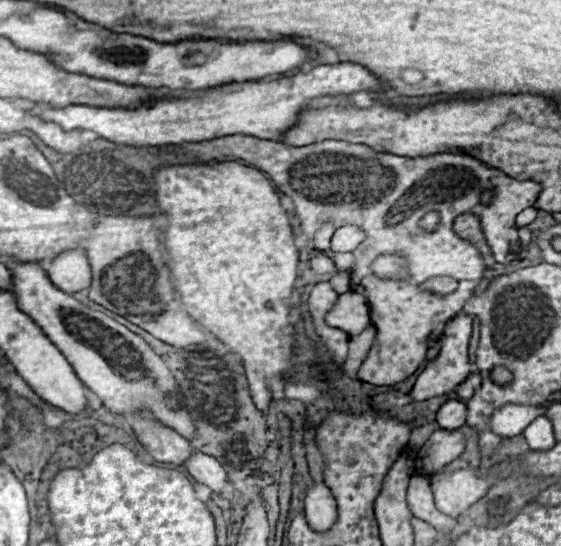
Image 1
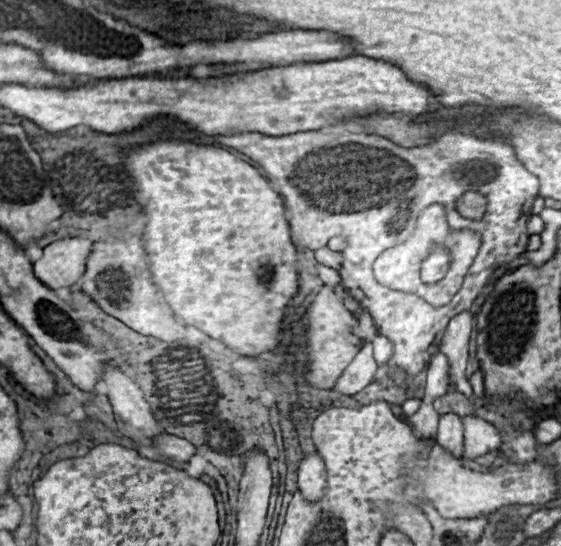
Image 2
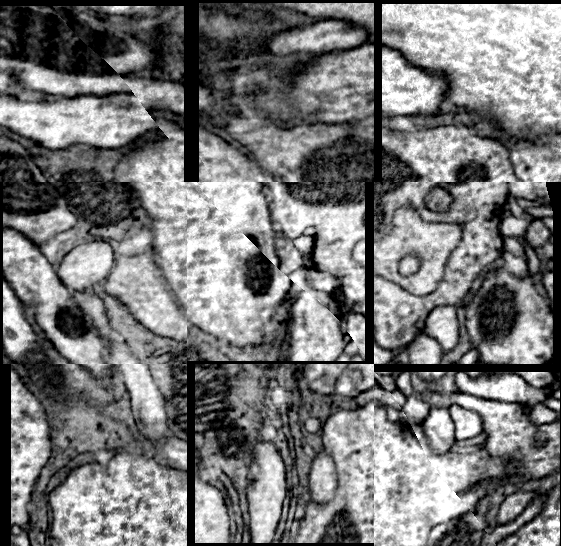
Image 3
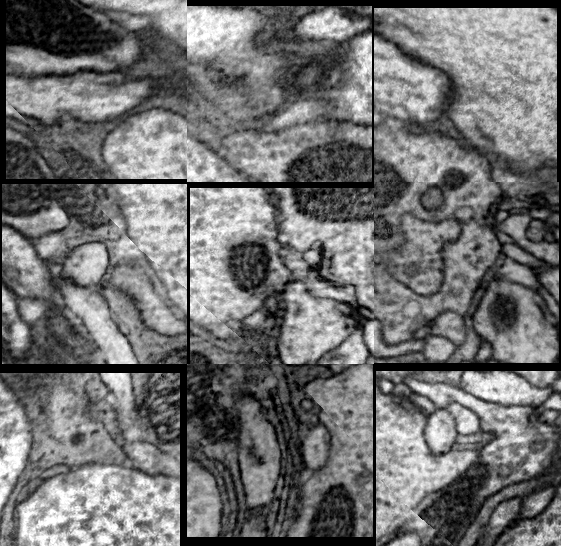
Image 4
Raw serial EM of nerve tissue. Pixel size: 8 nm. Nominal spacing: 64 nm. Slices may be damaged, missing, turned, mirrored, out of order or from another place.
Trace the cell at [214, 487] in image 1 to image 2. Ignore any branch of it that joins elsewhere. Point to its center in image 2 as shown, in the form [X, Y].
[182, 451]

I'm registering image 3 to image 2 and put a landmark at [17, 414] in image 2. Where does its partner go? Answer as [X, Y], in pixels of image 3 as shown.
[40, 421]

